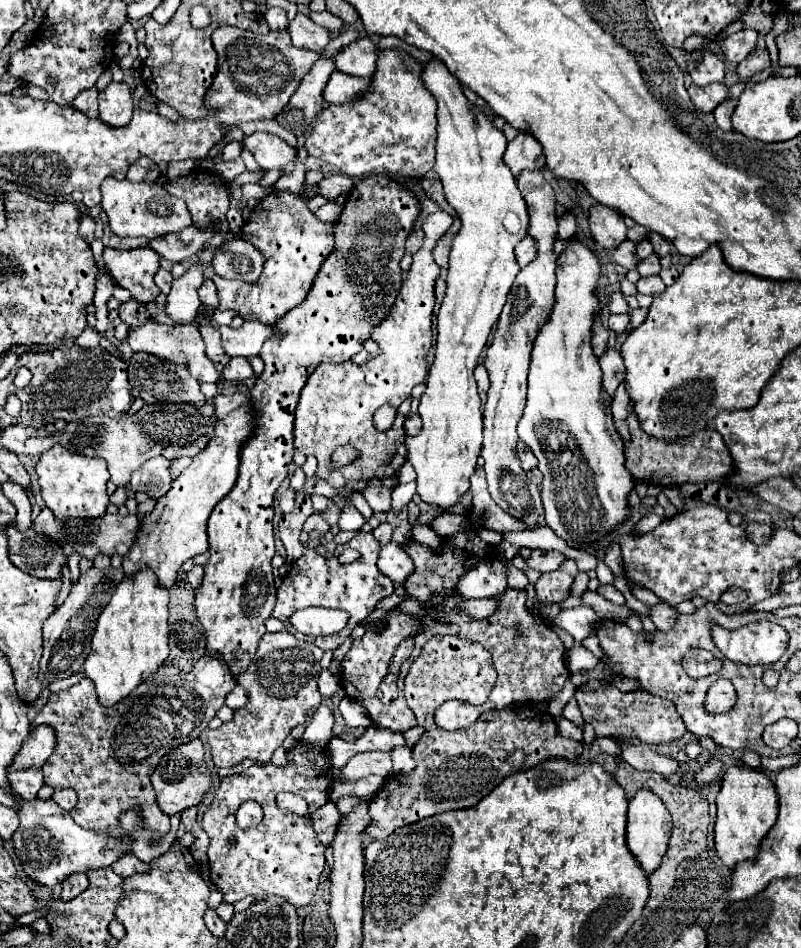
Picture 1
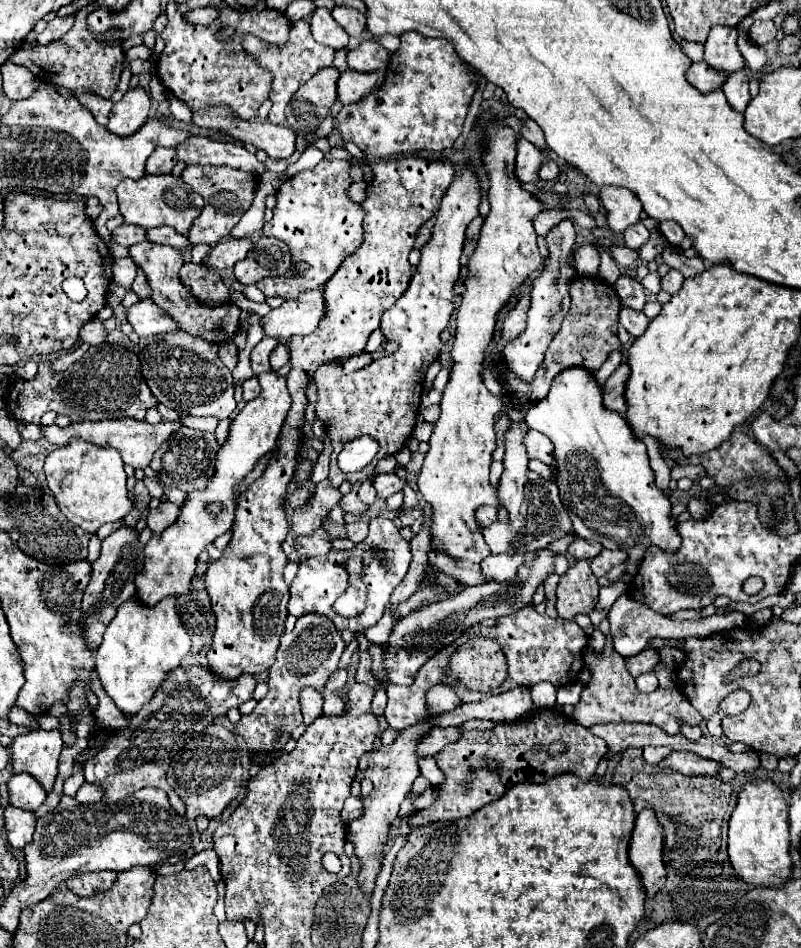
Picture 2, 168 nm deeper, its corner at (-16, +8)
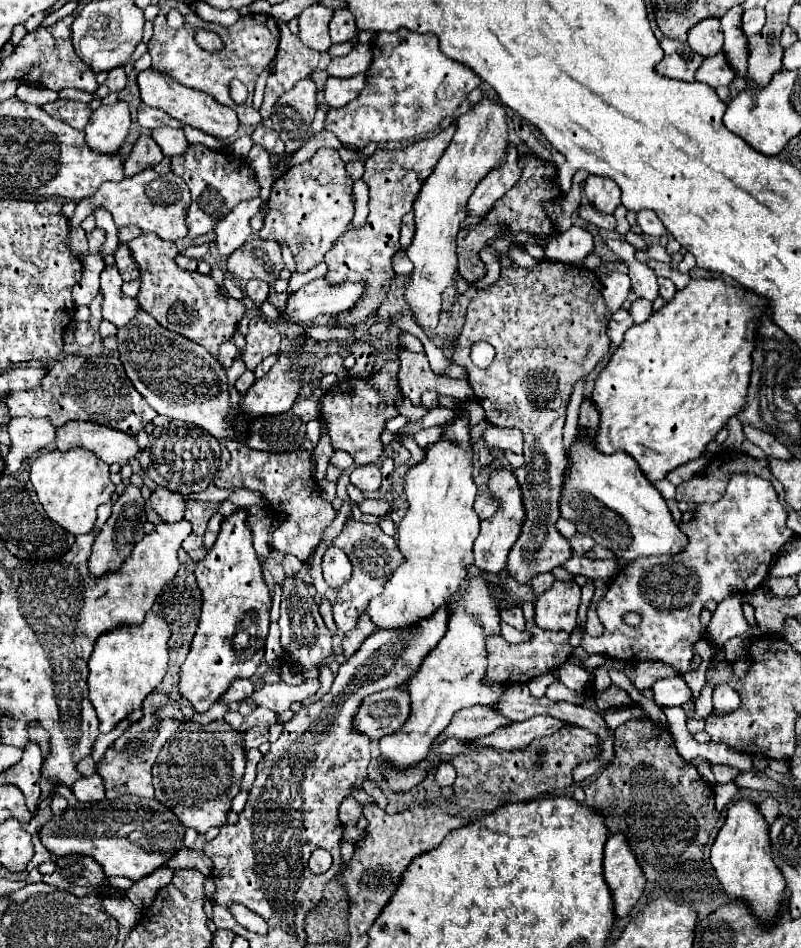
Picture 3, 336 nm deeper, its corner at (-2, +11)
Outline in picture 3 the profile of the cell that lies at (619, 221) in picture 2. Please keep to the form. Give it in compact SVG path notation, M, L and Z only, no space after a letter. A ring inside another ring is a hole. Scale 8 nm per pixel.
M588 176L584 182L584 194L588 202L602 214L612 214L620 206L620 188L614 180L604 176Z

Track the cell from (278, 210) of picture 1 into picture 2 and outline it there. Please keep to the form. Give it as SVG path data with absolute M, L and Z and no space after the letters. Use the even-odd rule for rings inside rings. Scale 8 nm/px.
M322 159L314 169L296 173L276 191L274 217L262 227L262 233L286 241L292 261L304 261L308 263L308 269L296 277L292 277L292 271L288 271L282 277L268 277L256 283L266 297L280 295L284 299L294 299L304 291L324 287L340 263L360 247L364 209L360 203L354 203L348 197L350 185L352 177L348 161Z

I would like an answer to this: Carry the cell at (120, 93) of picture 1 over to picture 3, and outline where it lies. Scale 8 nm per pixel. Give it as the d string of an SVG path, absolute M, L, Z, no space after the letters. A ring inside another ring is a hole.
M118 100L116 104L100 106L92 112L90 122L86 124L86 142L94 150L100 152L118 152L124 138L128 136L130 128L130 106L124 100Z

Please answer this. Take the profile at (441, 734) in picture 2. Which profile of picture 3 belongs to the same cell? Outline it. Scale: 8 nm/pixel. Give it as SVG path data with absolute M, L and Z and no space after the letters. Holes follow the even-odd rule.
M488 706L462 708L458 714L452 716L446 730L434 738L432 748L438 748L438 744L442 744L442 740L448 740L448 738L458 738L458 740L484 738L496 728L506 724L510 724L510 720L498 716L498 712L490 710Z

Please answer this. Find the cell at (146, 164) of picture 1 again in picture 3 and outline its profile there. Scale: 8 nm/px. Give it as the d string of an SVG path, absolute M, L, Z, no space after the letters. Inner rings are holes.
M140 136L134 144L128 160L124 162L124 174L134 176L146 168L154 168L164 158L158 144L152 140L152 136Z

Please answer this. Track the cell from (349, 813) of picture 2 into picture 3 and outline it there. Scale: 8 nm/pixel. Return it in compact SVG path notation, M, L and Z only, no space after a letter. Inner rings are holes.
M346 796L338 808L338 816L344 826L354 826L362 816L362 806L352 796Z

